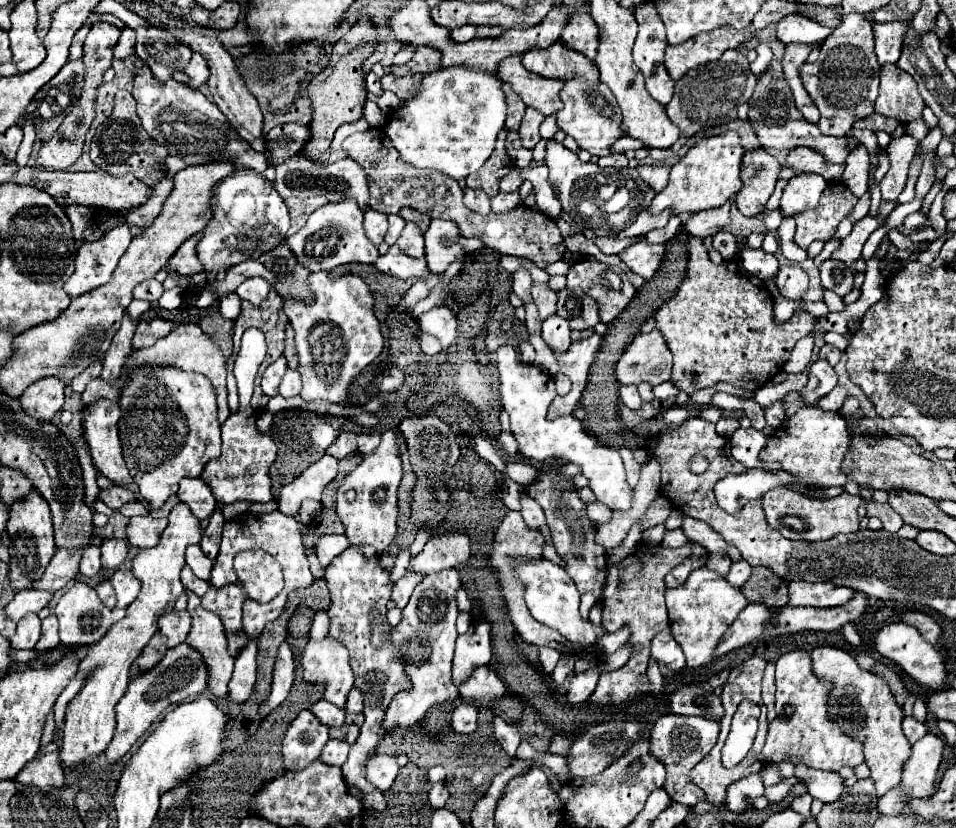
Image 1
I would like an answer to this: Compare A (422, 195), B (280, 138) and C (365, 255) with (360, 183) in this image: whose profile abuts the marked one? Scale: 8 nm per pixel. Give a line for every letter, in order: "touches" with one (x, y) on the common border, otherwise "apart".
A: touches (367, 177)
B: touches (286, 160)
C: touches (353, 200)

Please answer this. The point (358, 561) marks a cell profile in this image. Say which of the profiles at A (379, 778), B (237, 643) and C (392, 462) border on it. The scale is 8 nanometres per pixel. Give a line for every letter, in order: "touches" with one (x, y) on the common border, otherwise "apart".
A: touches (364, 773)
B: apart
C: touches (362, 553)

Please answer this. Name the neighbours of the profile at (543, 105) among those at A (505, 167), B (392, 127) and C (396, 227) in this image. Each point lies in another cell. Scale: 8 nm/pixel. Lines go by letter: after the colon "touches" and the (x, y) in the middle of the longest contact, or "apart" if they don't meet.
A: apart
B: touches (499, 77)
C: apart

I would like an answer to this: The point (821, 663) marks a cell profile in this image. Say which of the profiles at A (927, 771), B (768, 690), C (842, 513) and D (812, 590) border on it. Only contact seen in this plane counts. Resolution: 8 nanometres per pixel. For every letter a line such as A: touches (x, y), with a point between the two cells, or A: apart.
A: touches (903, 763)
B: apart
C: apart
D: apart

